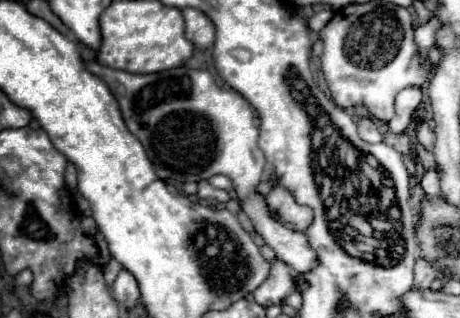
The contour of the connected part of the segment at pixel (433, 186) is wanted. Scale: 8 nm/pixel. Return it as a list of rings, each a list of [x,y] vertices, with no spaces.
[[[426,170],[420,186],[422,186],[422,190],[424,190],[426,196],[430,196],[430,198],[438,196],[440,194],[438,192],[438,172],[436,170]]]

